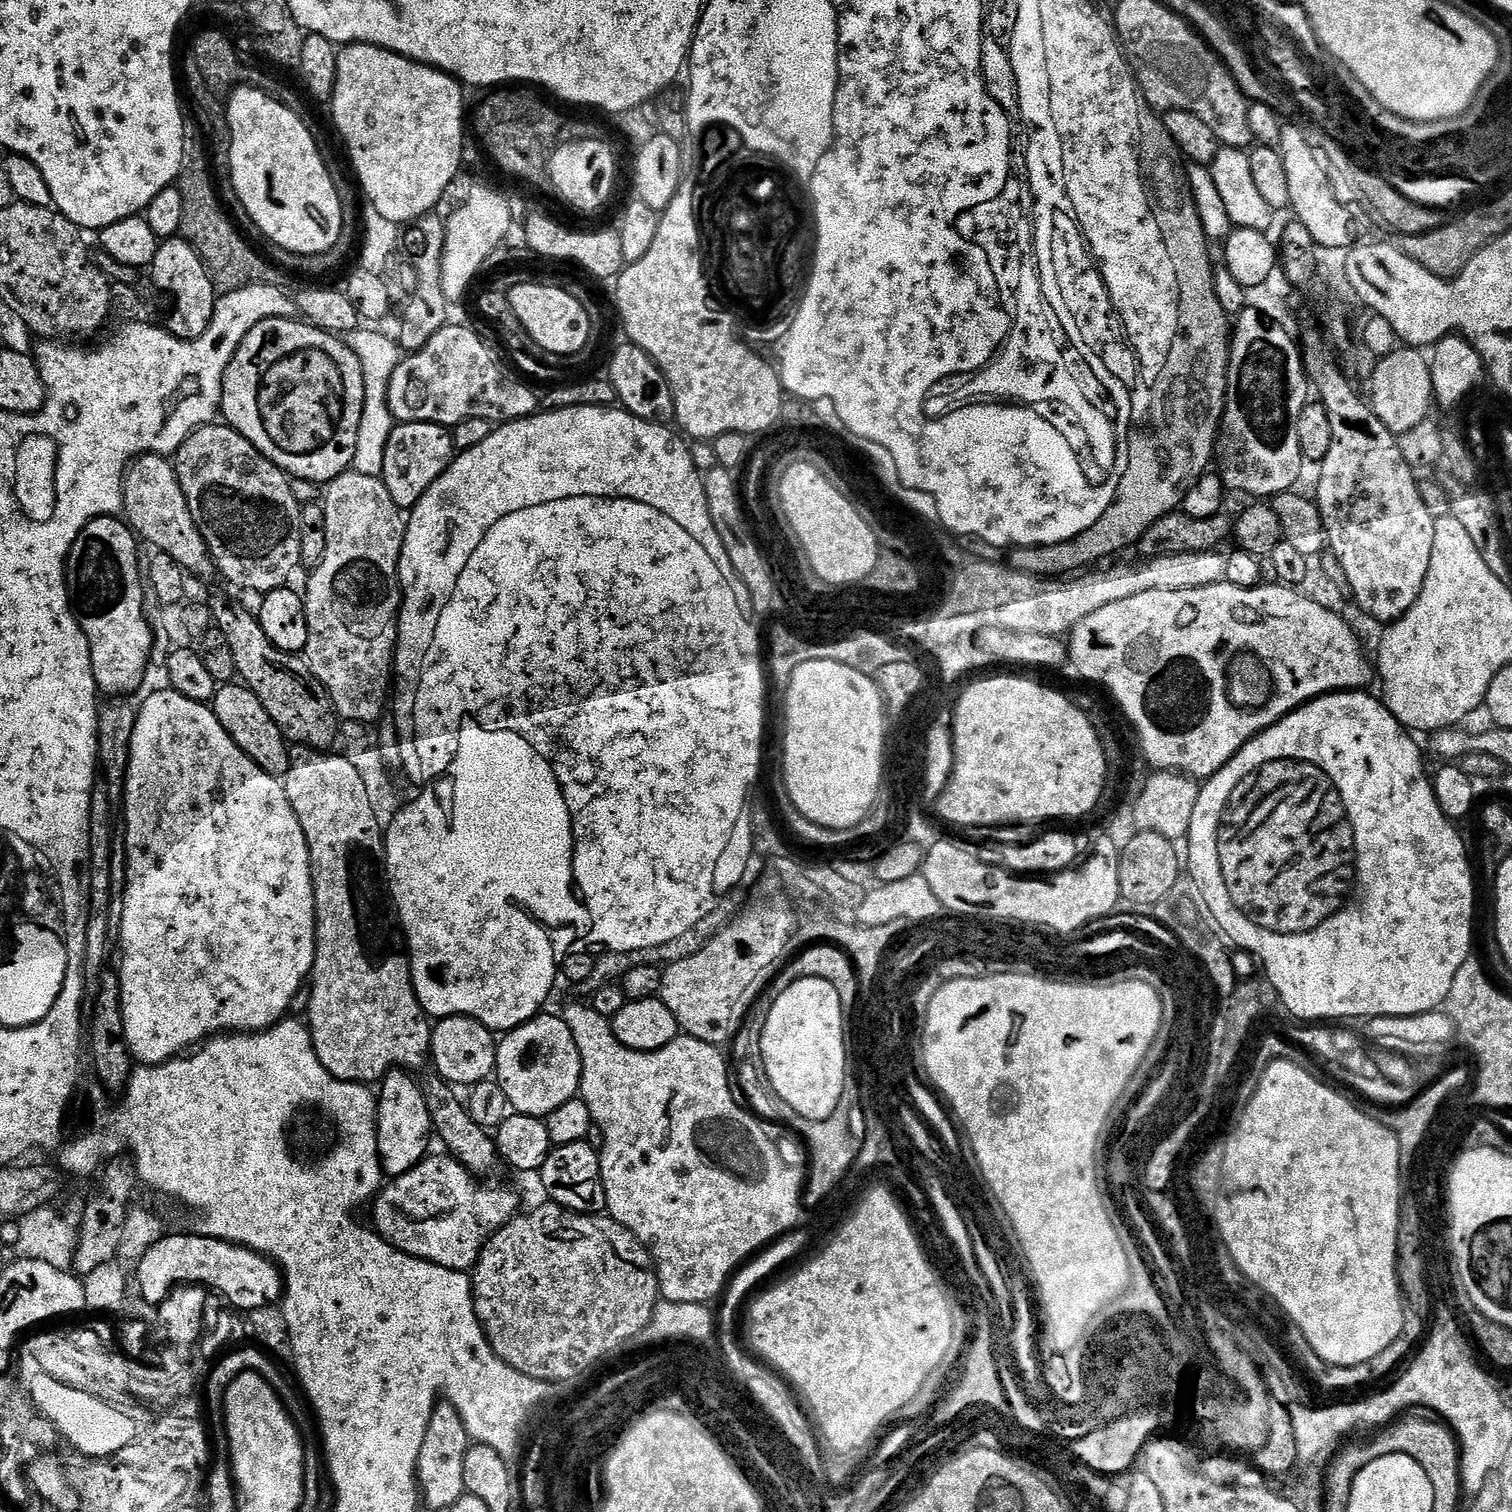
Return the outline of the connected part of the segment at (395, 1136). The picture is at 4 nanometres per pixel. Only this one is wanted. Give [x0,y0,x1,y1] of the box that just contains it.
[377,1068,434,1180]

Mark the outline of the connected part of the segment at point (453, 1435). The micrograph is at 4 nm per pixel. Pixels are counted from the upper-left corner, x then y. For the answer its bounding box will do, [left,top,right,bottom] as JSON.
[416,1398,470,1510]

